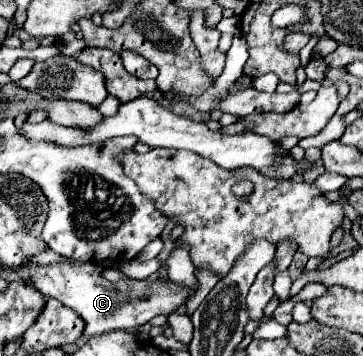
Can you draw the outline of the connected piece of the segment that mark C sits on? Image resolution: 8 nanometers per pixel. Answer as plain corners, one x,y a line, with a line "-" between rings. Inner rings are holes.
52,263
52,265
36,265
32,271
32,279
36,287
46,295
54,297
72,311
78,313
84,321
84,335
100,335
116,329
134,331
140,325
148,323
156,315
170,315
178,307
186,305
188,297
194,293
192,287
170,279
156,279
148,283
146,279
120,279
118,283
106,281
100,275
98,263
70,265
70,263

